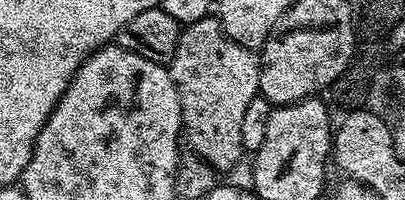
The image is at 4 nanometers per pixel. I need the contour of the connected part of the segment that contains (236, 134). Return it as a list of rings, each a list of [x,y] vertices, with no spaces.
[[[210,16],[182,29],[175,56],[167,63],[167,69],[179,92],[181,129],[184,141],[189,141],[188,149],[219,172],[231,169],[241,154],[246,153],[243,116],[251,100],[259,97],[260,57],[235,44],[222,30],[220,18]]]

